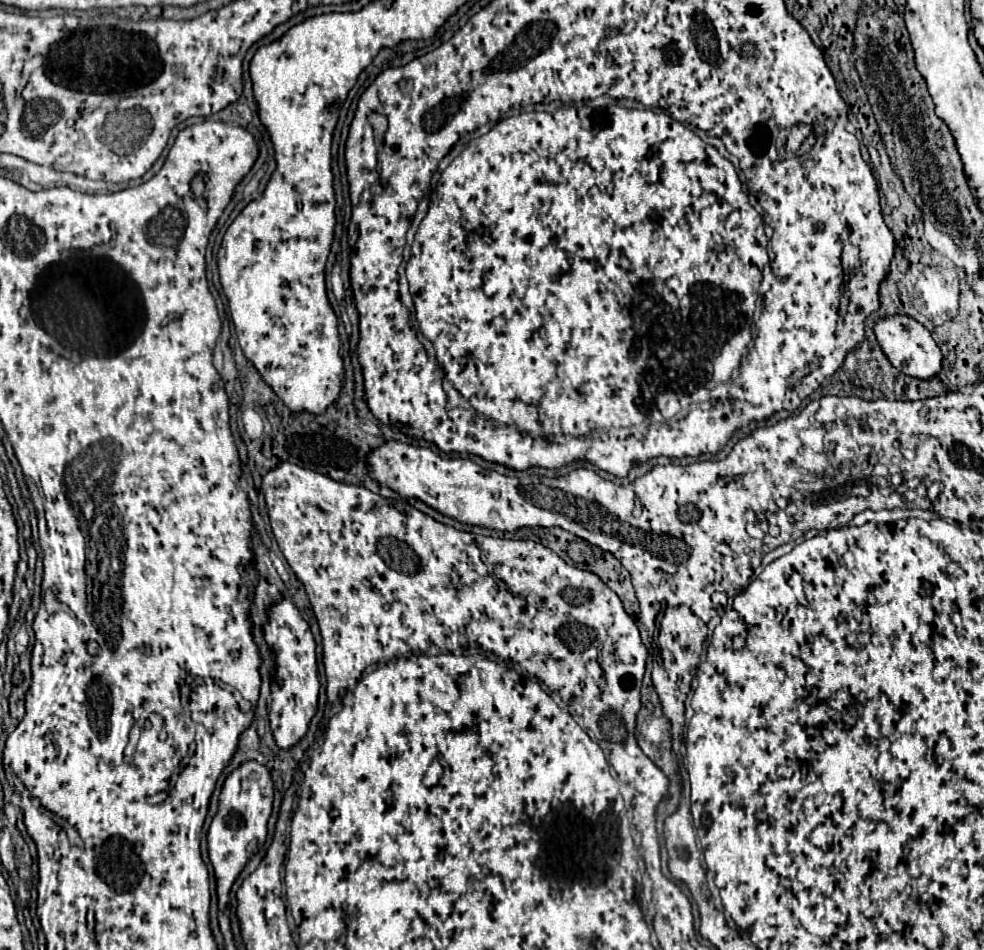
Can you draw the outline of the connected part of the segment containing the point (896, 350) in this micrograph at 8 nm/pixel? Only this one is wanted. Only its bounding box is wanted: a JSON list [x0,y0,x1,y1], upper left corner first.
[874,315,944,379]

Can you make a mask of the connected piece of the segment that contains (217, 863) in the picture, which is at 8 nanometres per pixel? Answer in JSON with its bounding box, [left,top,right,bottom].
[208,761,272,904]

